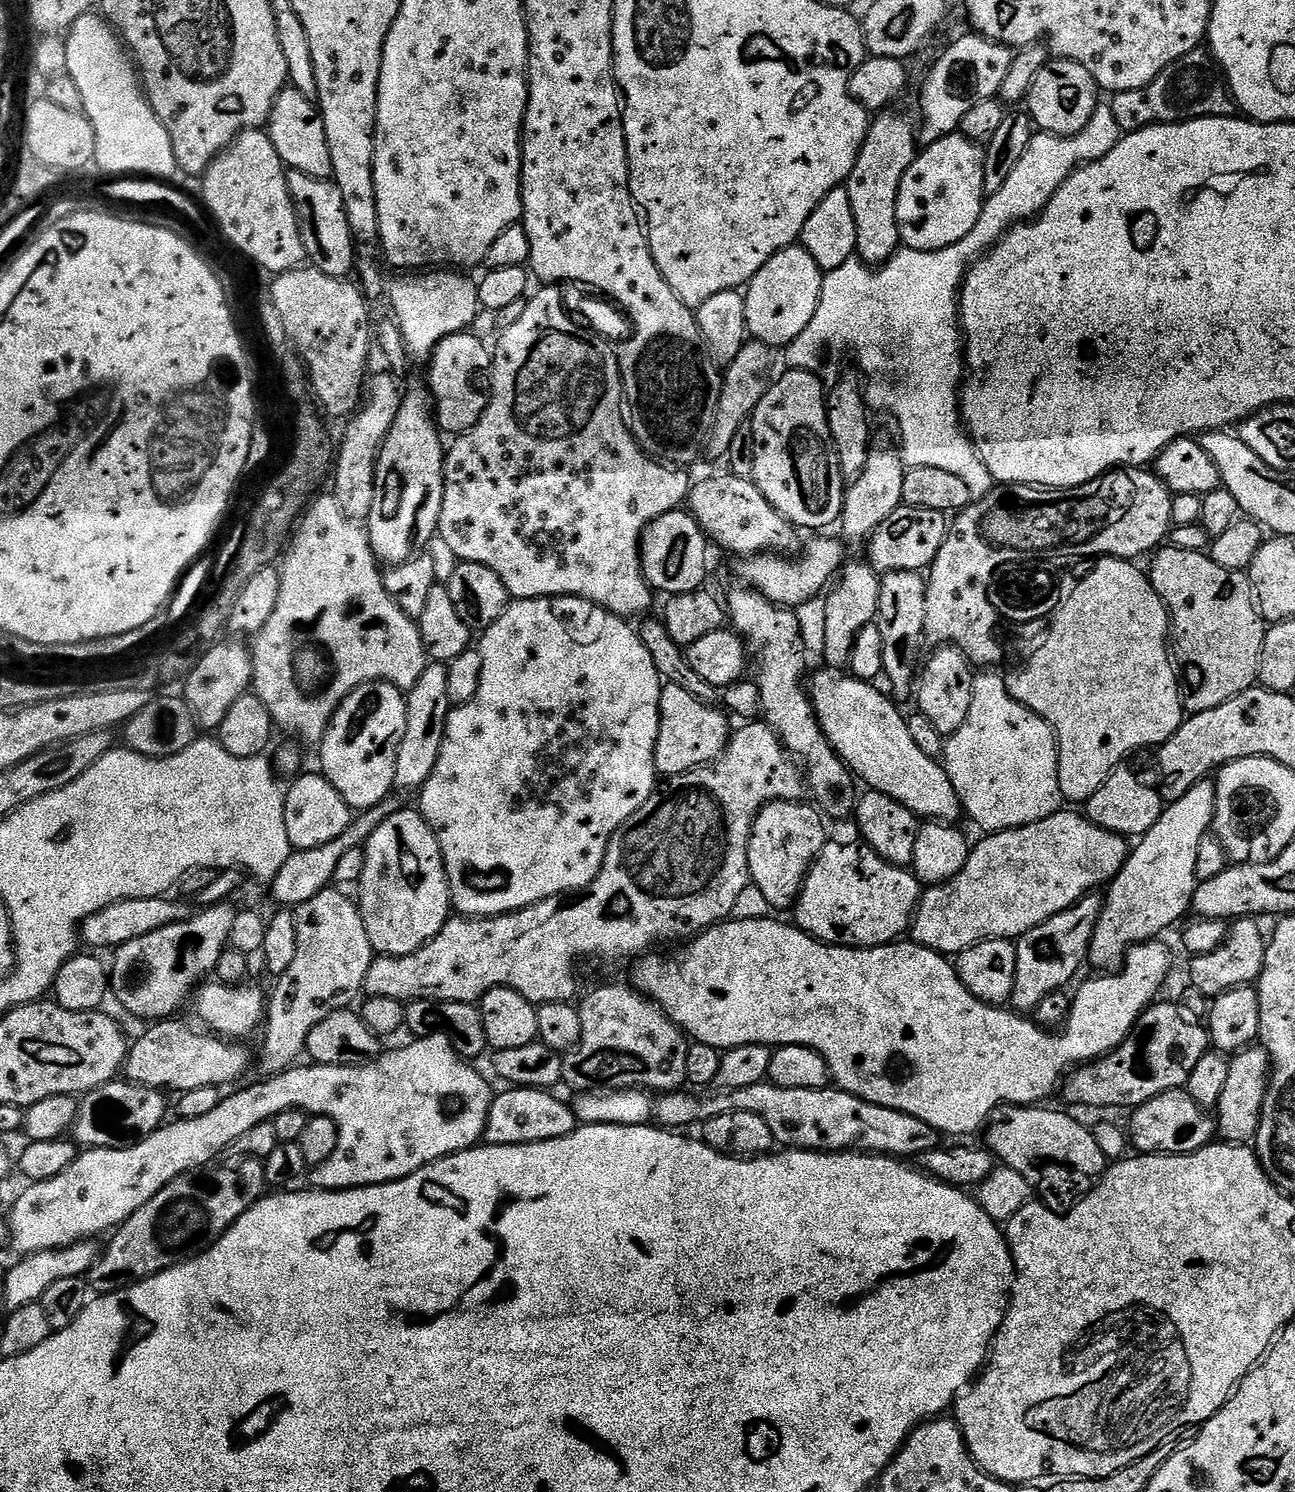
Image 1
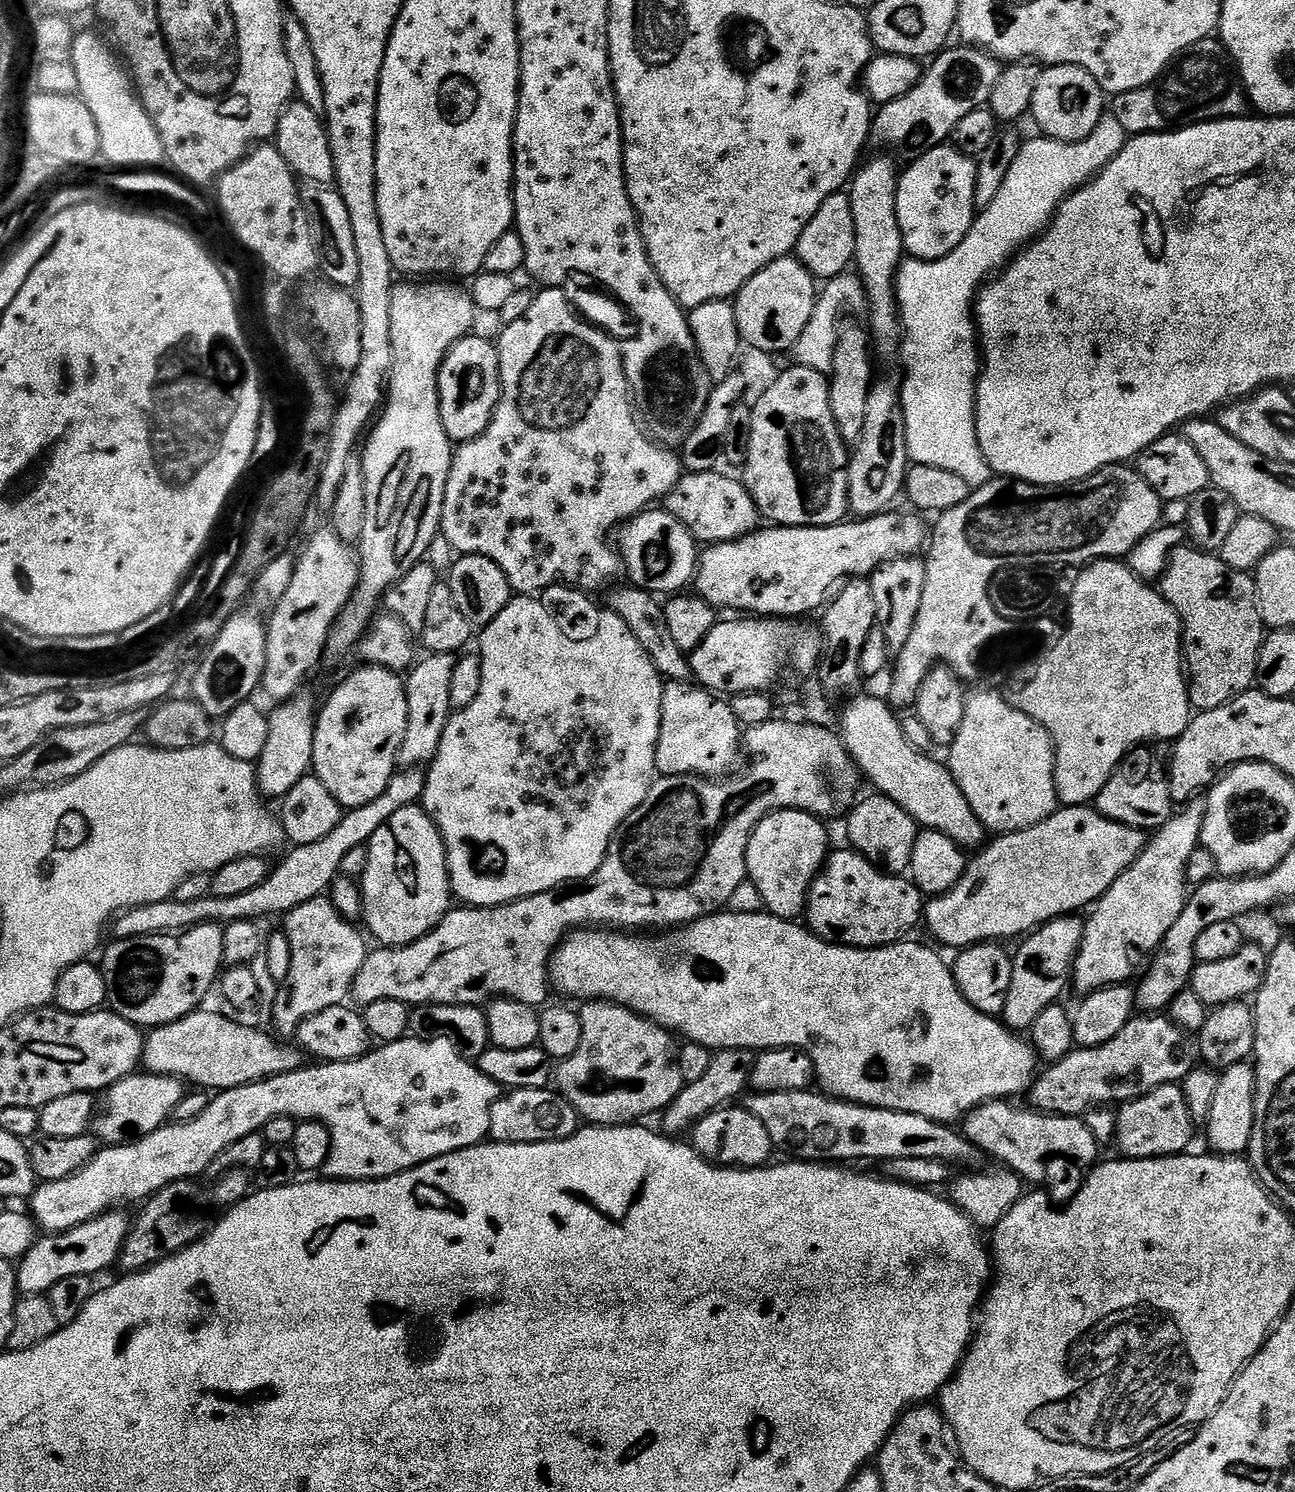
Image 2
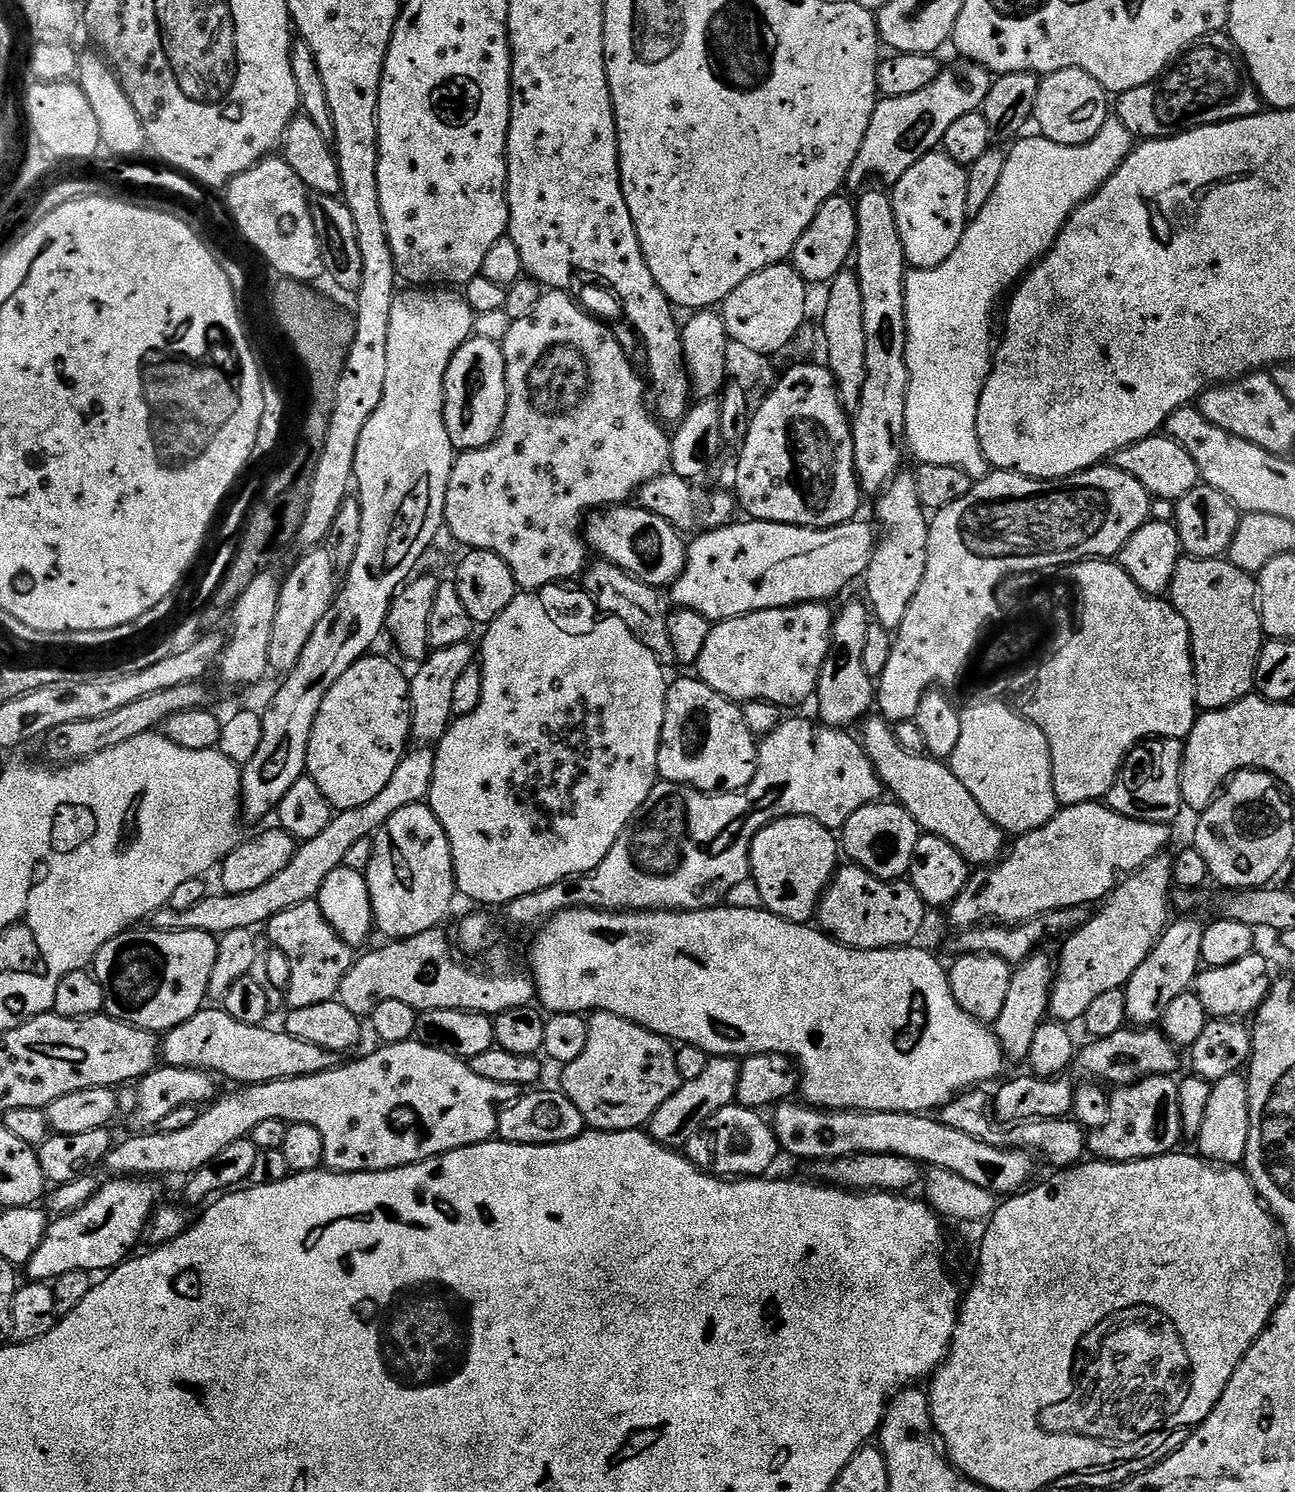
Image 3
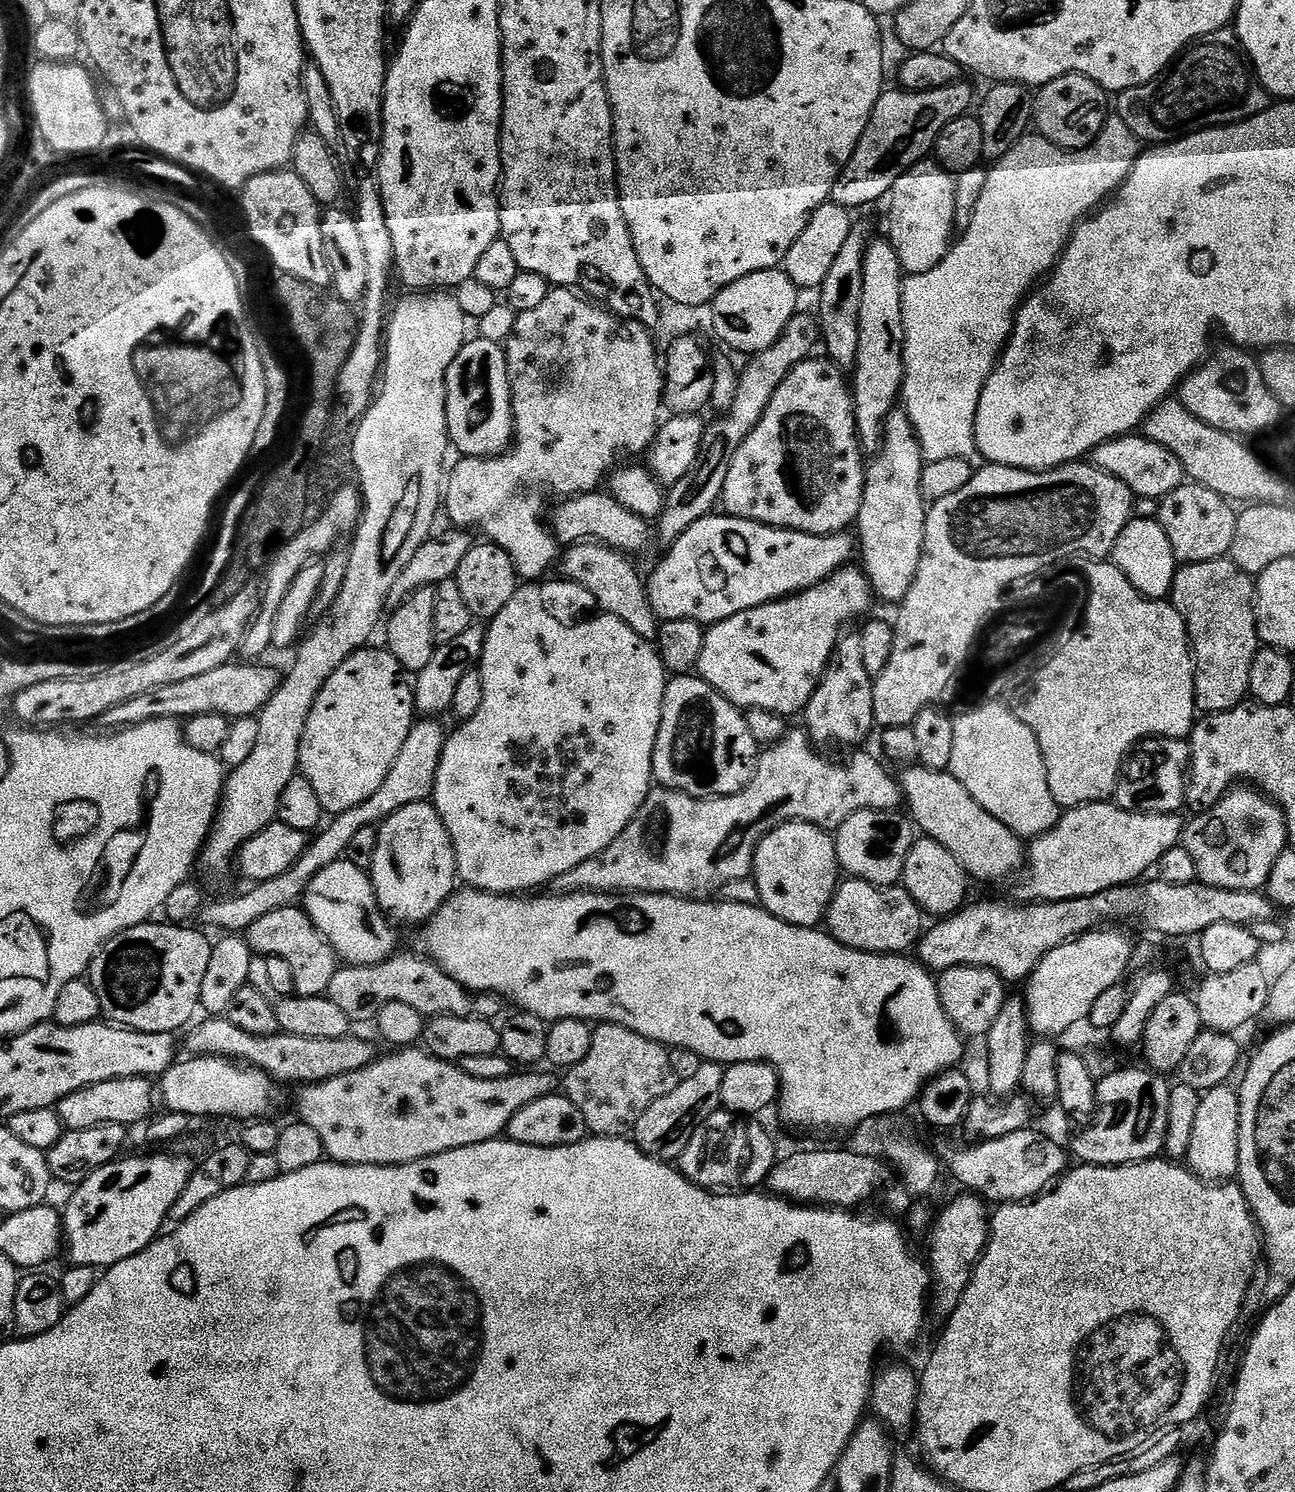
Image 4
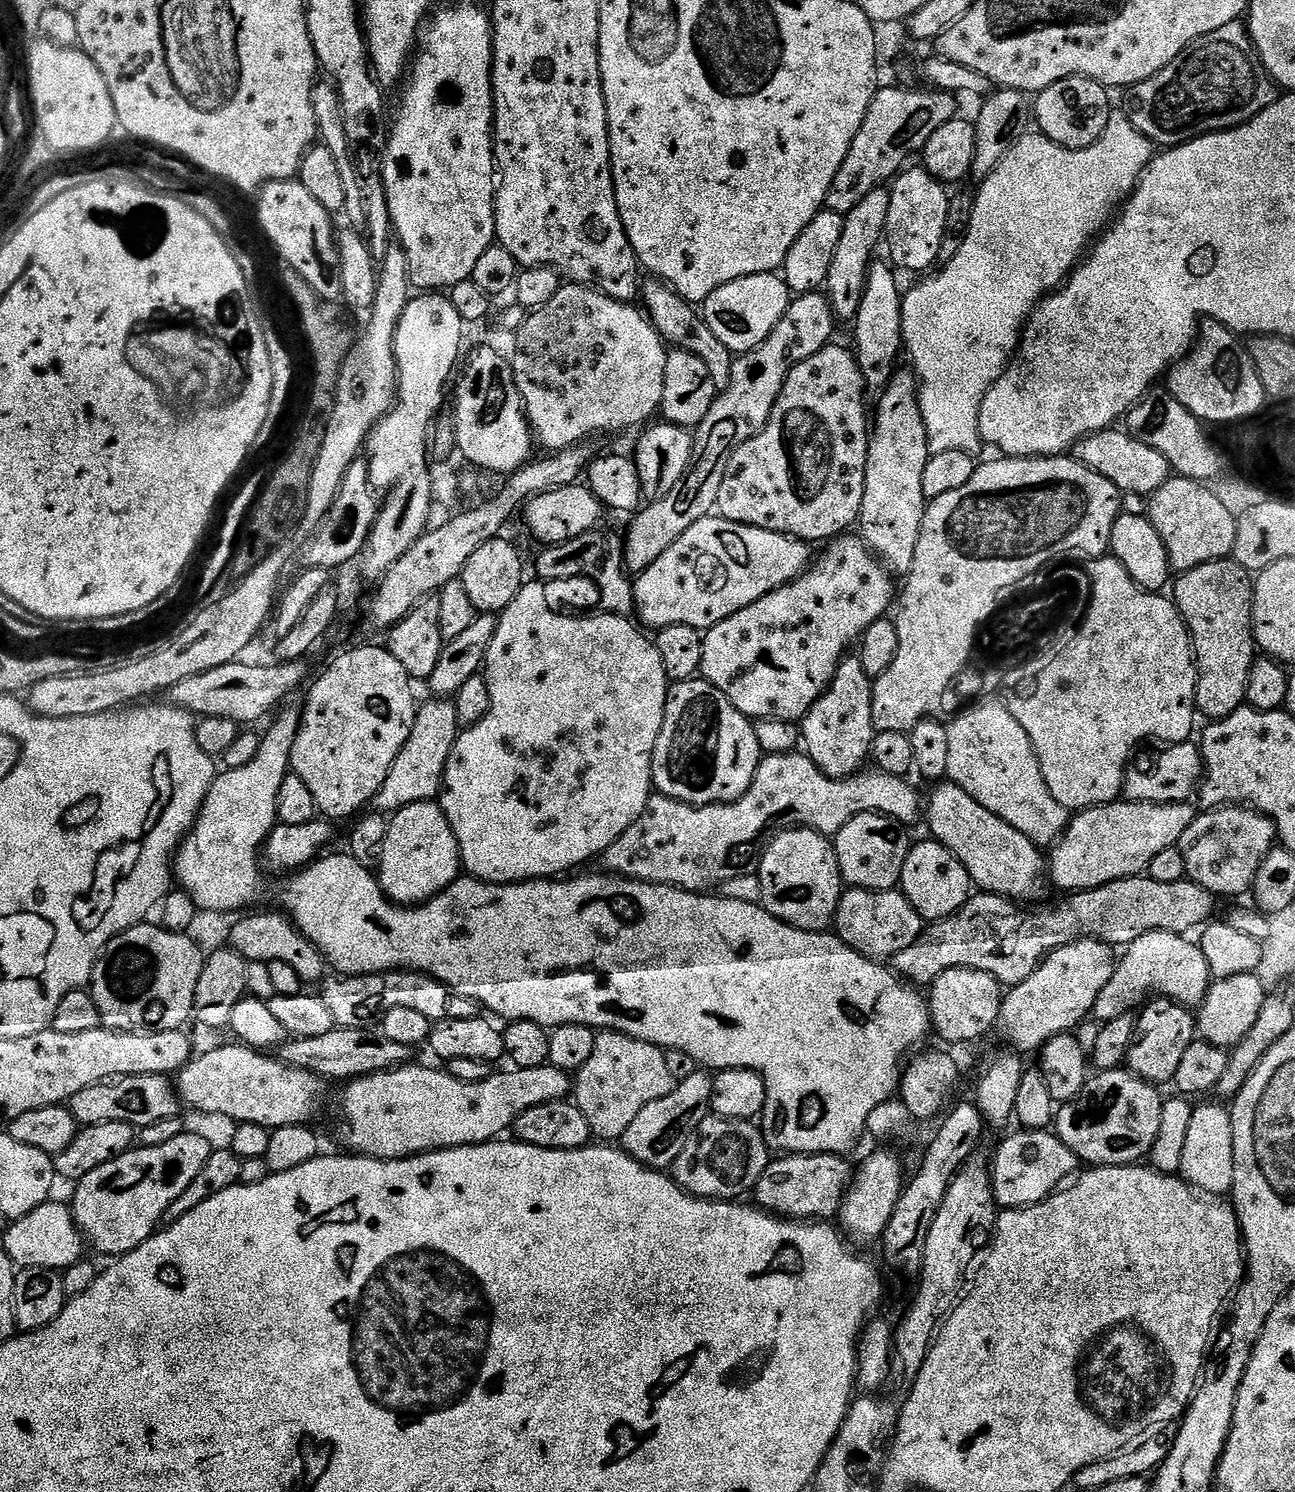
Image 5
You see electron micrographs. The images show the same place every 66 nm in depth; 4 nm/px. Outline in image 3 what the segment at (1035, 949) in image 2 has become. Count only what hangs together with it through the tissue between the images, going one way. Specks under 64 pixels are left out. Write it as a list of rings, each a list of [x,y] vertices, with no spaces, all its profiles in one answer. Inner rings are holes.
[[[1037,950],[1027,956],[1020,964],[1015,965],[1010,978],[1010,991],[1002,1006],[1002,1014],[994,1021],[996,1040],[1009,1061],[1027,1061],[1030,1045],[1034,1043],[1034,1033],[1049,1015],[1048,1000],[1052,996],[1052,983],[1056,980],[1056,964],[1044,953]]]

